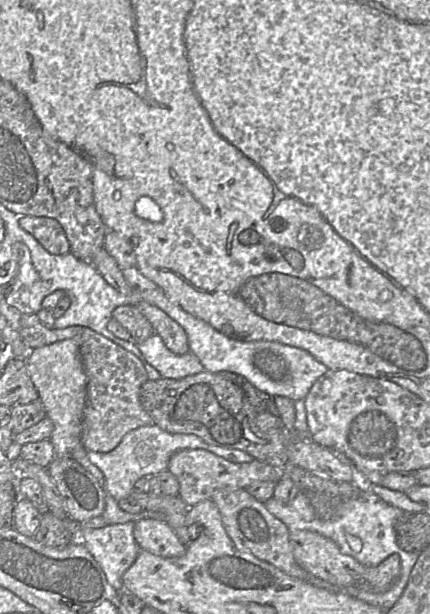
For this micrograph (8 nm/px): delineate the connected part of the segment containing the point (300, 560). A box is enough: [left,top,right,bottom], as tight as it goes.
[289,530,400,593]

